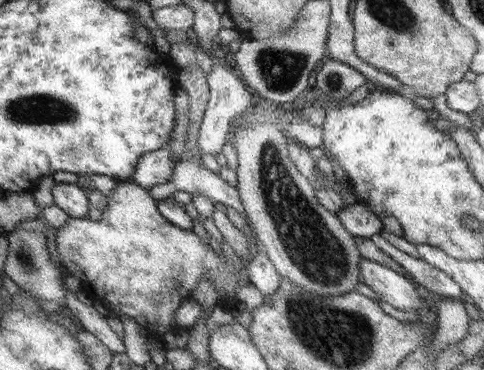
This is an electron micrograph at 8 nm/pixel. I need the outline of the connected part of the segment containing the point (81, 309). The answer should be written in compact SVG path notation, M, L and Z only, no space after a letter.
M64 287L64 295L66 295L66 306L70 308L87 332L103 342L112 354L125 352L123 340L120 340L108 325L108 317L101 315L93 306L76 300L76 294L72 290L68 290L67 287Z

